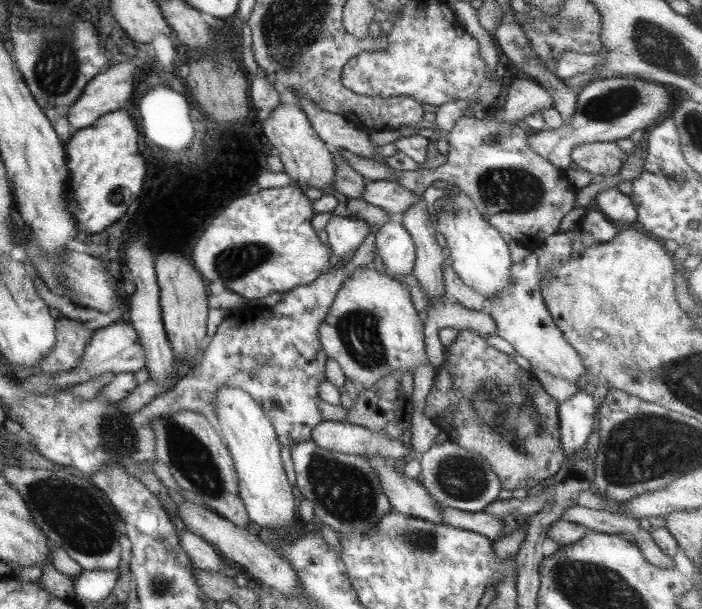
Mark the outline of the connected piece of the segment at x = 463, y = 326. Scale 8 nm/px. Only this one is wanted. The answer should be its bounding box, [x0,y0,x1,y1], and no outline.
[423,295,495,368]

